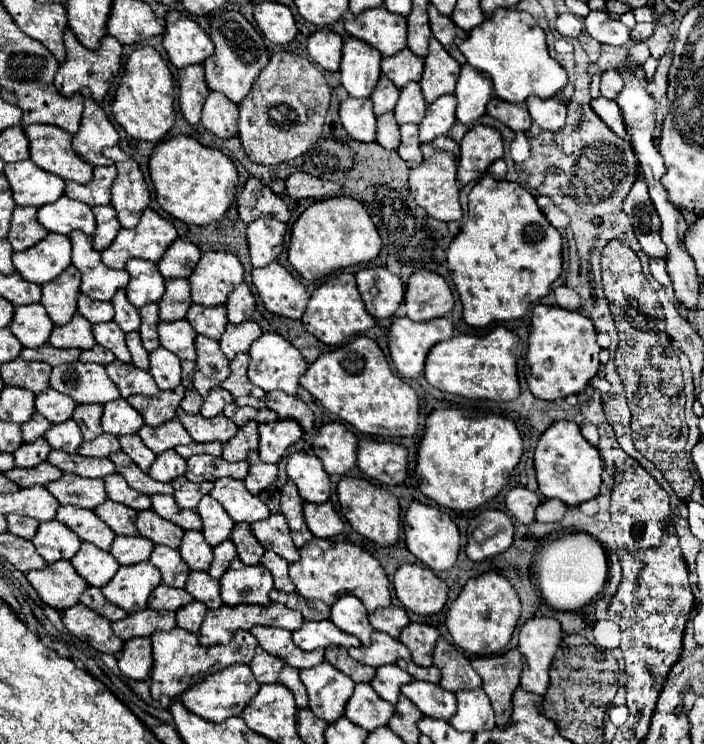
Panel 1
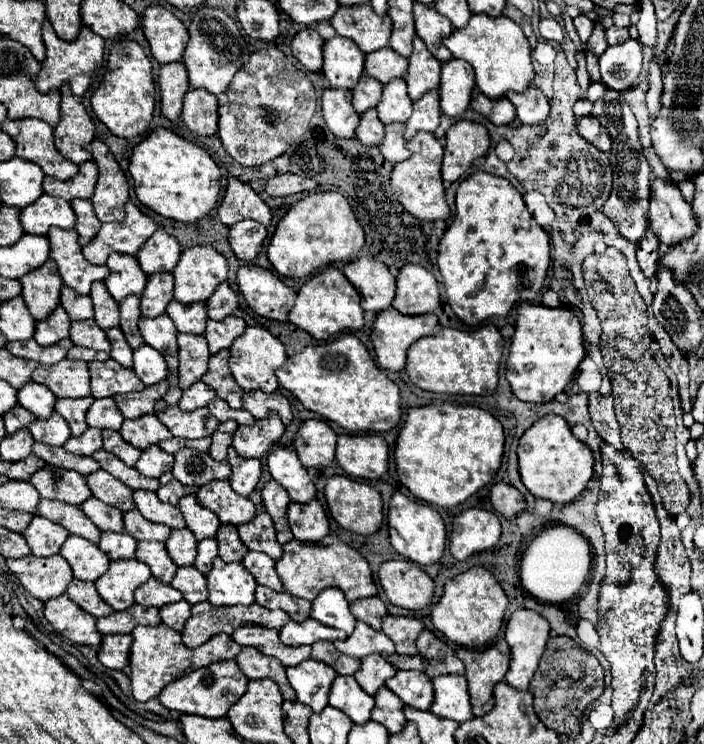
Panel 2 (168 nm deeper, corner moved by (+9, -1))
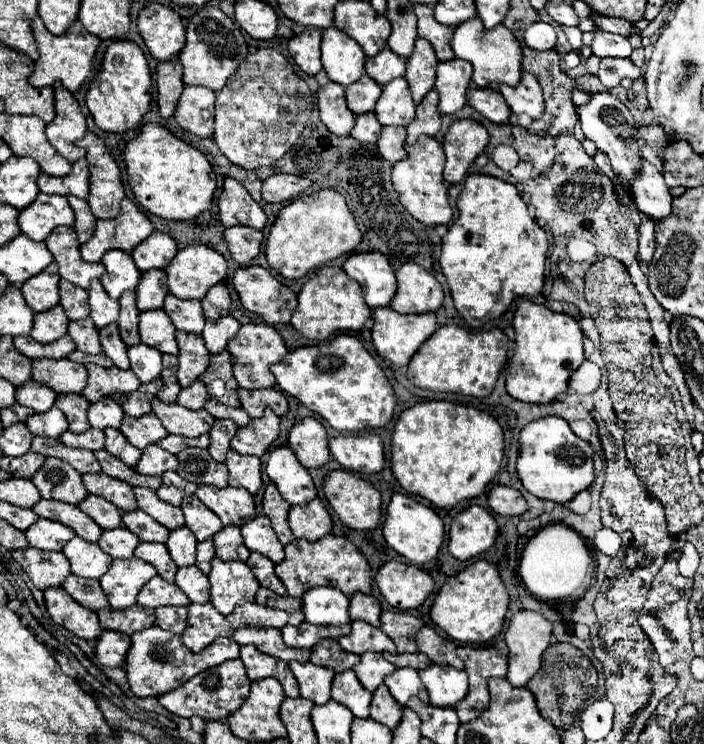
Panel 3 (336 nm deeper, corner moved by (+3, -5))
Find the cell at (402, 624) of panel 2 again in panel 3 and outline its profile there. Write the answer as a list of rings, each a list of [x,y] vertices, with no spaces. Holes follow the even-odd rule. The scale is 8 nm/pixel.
[[[383,612],[381,614],[381,630],[397,644],[399,654],[417,652],[415,634],[421,628],[423,628],[423,620],[407,612]]]

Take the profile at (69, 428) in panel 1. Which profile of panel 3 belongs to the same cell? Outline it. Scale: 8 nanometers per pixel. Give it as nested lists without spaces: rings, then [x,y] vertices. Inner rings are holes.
[[[51,408],[47,412],[35,412],[25,420],[27,428],[35,436],[47,436],[47,438],[59,438],[67,430],[67,420],[59,408]]]

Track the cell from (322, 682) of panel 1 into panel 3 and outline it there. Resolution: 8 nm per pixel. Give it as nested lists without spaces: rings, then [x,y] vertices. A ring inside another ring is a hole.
[[[293,662],[289,664],[291,672],[295,674],[297,682],[299,682],[299,690],[301,696],[315,702],[315,704],[325,704],[331,696],[331,682],[335,672],[331,672],[331,668],[323,668],[323,666],[315,666],[311,662]]]

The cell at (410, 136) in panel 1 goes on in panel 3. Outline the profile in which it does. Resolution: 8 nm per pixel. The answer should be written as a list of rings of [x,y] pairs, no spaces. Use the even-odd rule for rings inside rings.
[[[383,126],[381,138],[377,142],[379,154],[391,164],[403,160],[405,156],[405,128],[403,126]]]

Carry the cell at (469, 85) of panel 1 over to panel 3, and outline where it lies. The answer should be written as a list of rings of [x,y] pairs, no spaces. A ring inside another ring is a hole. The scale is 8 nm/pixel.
[[[453,58],[437,66],[435,90],[439,92],[439,112],[453,114],[467,102],[467,90],[471,86],[471,64]]]

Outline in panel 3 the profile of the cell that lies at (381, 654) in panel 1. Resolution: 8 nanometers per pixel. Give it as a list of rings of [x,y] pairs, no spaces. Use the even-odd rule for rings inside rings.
[[[363,620],[351,622],[351,634],[349,636],[341,636],[339,644],[343,650],[353,652],[353,654],[363,654],[367,650],[375,650],[375,652],[397,652],[393,640],[381,632],[381,628],[375,628]]]

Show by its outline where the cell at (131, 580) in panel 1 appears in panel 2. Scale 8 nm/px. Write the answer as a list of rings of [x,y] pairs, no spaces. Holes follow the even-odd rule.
[[[131,558],[111,562],[111,568],[95,582],[99,596],[115,610],[125,610],[135,604],[135,590],[151,578],[147,564]]]

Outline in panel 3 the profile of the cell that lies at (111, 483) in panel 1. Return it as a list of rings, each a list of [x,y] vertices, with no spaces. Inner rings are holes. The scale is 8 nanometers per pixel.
[[[99,472],[99,474],[83,474],[83,484],[89,494],[109,500],[121,512],[129,512],[129,510],[137,508],[137,502],[133,496],[133,486],[129,486],[127,482],[115,480],[111,476]]]

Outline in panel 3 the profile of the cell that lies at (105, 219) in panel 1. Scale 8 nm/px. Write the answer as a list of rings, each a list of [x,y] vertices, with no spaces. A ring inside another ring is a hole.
[[[67,196],[73,212],[75,212],[75,232],[77,232],[77,238],[79,242],[87,242],[91,236],[93,236],[93,230],[95,230],[95,216],[91,216],[91,210],[87,208],[87,202],[81,200],[81,198],[75,198],[75,196]]]

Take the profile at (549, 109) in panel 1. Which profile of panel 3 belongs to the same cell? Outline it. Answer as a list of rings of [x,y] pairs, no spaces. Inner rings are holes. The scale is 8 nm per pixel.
[[[523,72],[521,80],[515,88],[501,84],[499,92],[507,100],[513,114],[517,114],[517,116],[527,114],[533,120],[543,114],[543,90],[541,90],[541,86],[533,74]]]

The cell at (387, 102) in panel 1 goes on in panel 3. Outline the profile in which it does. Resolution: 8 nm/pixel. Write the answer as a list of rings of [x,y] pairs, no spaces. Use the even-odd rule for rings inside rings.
[[[363,74],[355,84],[349,84],[345,88],[347,106],[353,114],[371,112],[375,108],[379,96],[381,96],[381,86],[367,74]]]

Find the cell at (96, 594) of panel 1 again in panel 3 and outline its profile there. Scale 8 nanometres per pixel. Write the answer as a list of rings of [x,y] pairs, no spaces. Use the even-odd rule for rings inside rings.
[[[69,574],[67,580],[61,584],[69,596],[73,600],[77,600],[81,606],[85,608],[91,608],[91,610],[101,610],[101,608],[109,608],[109,602],[99,586],[97,580],[91,580],[91,578],[79,578],[75,574]]]

